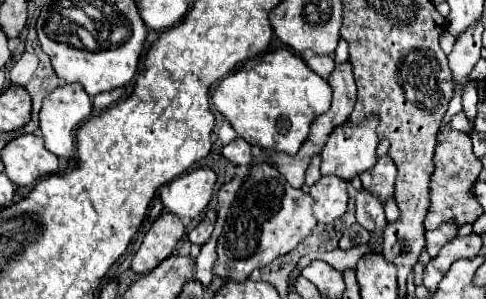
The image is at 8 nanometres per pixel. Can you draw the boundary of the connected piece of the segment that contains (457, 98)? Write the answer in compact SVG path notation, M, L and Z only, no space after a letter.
M455 90L453 98L451 99L448 109L443 117L442 126L449 123L449 120L458 112L462 111L462 94L461 91Z

